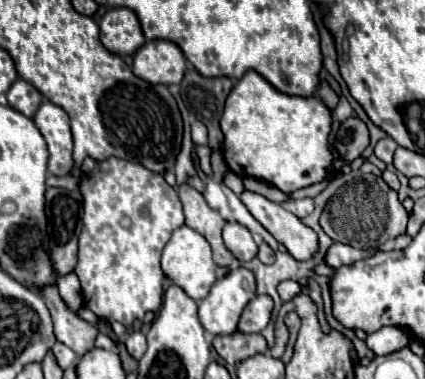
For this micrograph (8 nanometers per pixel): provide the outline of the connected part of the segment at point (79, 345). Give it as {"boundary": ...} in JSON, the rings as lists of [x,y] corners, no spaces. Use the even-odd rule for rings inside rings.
{"boundary":[[[48,286],[42,290],[42,298],[52,312],[54,336],[74,350],[76,356],[84,356],[94,348],[94,340],[98,336],[98,328],[86,320],[82,320],[76,312],[68,310],[66,302],[60,298],[56,286]]]}

